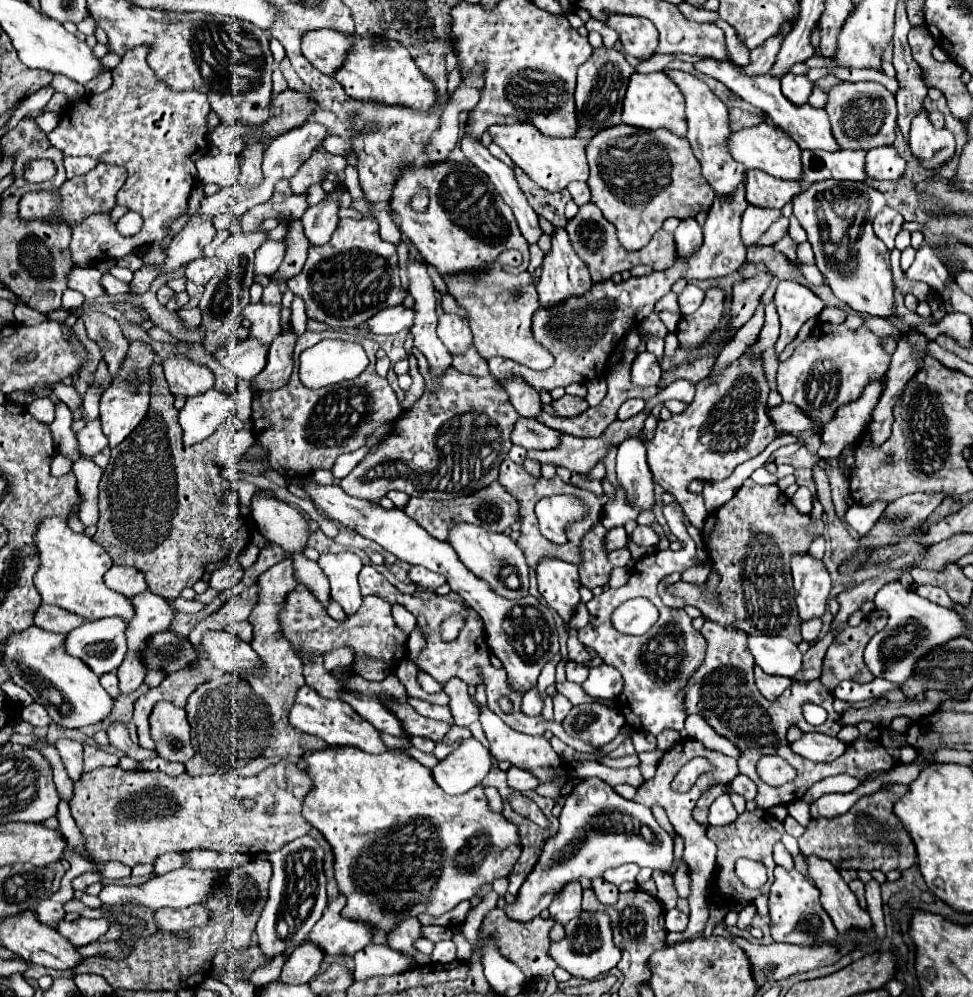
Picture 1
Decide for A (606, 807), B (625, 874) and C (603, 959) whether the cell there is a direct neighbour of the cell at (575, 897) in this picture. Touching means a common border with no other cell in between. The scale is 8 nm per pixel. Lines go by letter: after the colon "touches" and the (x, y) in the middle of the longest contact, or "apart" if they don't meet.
A: touches (560, 891)
B: apart
C: touches (573, 918)

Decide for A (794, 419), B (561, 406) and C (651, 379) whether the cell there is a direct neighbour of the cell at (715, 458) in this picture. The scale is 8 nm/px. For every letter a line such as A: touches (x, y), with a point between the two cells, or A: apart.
A: touches (770, 419)
B: apart
C: apart

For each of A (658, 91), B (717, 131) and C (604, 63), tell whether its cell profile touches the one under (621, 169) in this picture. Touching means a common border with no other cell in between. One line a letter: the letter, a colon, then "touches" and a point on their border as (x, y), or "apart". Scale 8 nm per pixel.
A: touches (654, 129)
B: touches (700, 165)
C: touches (601, 130)

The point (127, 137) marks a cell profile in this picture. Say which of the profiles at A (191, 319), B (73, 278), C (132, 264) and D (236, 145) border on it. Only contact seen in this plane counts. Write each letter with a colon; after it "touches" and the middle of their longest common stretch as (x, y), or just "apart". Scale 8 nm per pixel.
A: apart
B: touches (84, 267)
C: touches (124, 255)
D: touches (208, 142)

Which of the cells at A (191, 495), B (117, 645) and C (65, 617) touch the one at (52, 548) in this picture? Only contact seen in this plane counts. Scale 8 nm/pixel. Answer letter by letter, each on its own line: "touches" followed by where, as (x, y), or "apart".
A: touches (103, 549)
B: touches (110, 616)
C: touches (66, 610)

